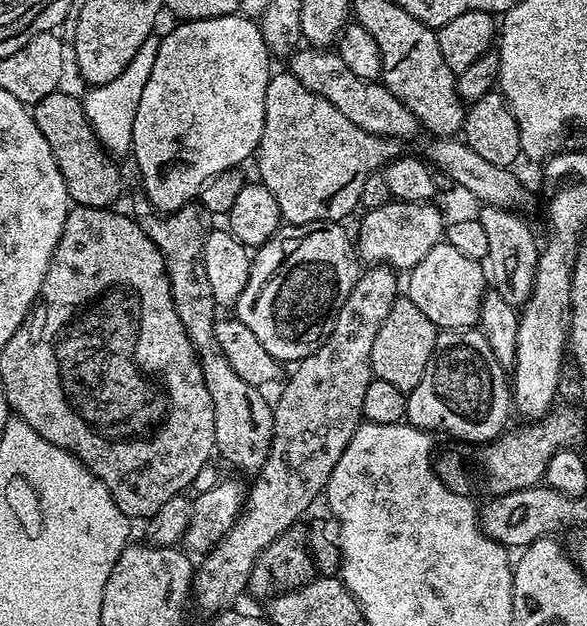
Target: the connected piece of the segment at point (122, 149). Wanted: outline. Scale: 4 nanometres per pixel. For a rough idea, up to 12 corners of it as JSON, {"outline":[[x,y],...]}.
{"outline":[[151,35],[110,83],[87,88],[99,144],[129,154],[136,107],[159,38]]}

